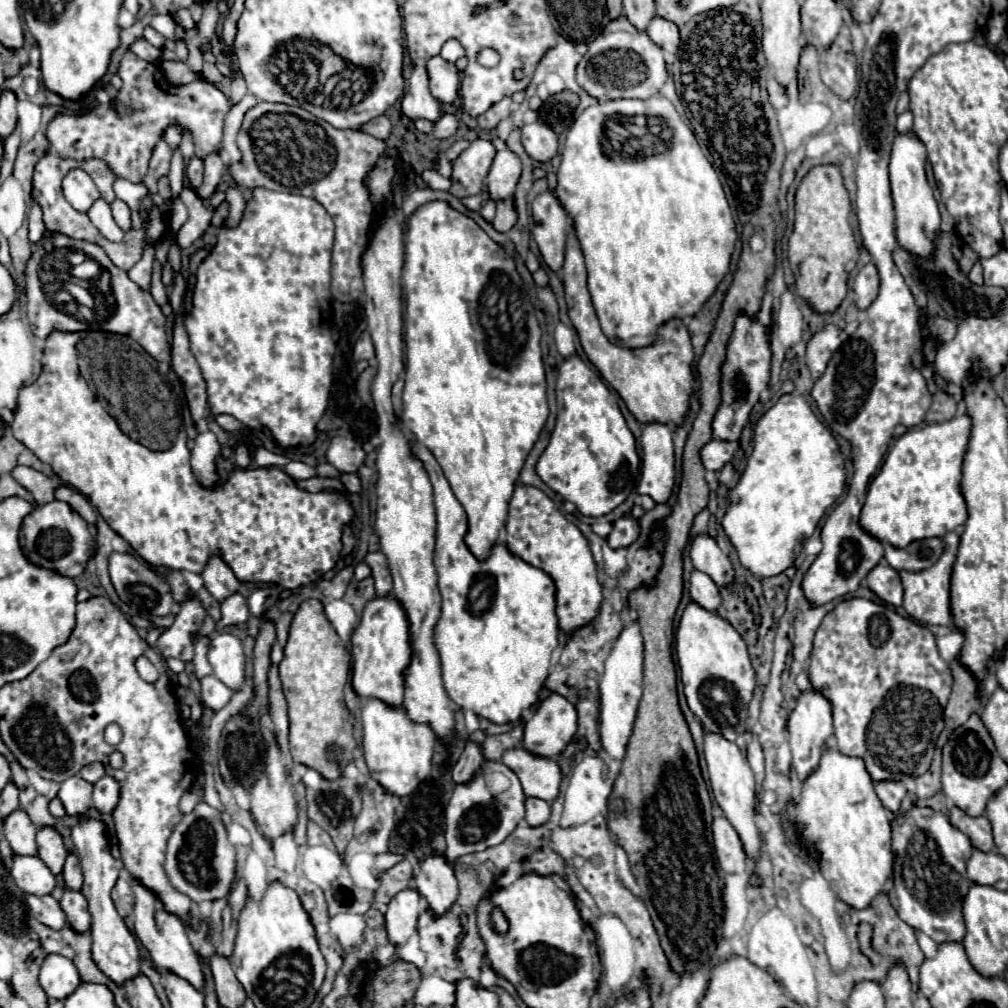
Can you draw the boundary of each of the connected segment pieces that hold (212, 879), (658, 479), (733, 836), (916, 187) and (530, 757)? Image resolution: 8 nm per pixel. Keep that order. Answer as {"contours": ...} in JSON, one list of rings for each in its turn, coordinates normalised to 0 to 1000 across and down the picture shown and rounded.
{"contours":[[[[203,794],[195,796],[189,808],[184,808],[174,819],[166,835],[166,853],[164,867],[170,879],[191,895],[223,891],[229,883],[233,871],[233,841],[225,833],[225,825],[219,813],[219,806],[209,802]]],[[[640,421],[636,431],[636,444],[638,466],[632,488],[646,492],[650,498],[662,498],[670,480],[670,454],[664,421]]],[[[721,812],[707,813],[707,835],[709,849],[719,865],[739,865],[741,863],[741,845],[737,835],[727,819],[721,819]]],[[[908,131],[890,133],[884,149],[884,161],[882,161],[884,192],[886,192],[888,218],[890,218],[890,238],[898,248],[910,254],[924,254],[926,238],[934,222],[932,202],[926,196],[926,188],[920,181],[918,163],[920,163],[920,149],[918,143],[910,137],[910,133]]],[[[507,742],[499,746],[497,756],[515,770],[521,790],[537,792],[543,796],[553,792],[559,770],[551,752],[533,750],[521,742]]]]}

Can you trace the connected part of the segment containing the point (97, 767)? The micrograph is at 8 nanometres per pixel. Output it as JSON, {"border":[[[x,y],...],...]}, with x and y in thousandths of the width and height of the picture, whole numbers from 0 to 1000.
{"border":[[[90,756],[90,758],[82,760],[78,768],[80,768],[80,770],[86,774],[86,776],[94,778],[98,772],[102,772],[102,770],[104,770],[104,760],[102,760],[100,756]]]}

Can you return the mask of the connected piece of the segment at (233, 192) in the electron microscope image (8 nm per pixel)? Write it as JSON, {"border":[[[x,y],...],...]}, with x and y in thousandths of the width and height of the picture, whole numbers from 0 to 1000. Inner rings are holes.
{"border":[[[227,187],[225,188],[225,200],[227,200],[227,214],[223,218],[223,224],[233,226],[237,222],[237,218],[241,216],[241,210],[243,210],[243,194],[237,187]]]}

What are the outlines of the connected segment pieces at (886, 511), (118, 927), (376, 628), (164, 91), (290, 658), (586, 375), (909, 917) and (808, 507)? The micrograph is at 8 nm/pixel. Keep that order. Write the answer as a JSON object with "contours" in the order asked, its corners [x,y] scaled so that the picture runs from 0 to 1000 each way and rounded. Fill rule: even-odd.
{"contours":[[[[961,411],[947,413],[939,419],[902,425],[886,440],[874,468],[862,482],[854,506],[854,522],[888,544],[906,536],[936,532],[959,518],[959,500],[953,488],[953,460],[963,435]]],[[[80,812],[72,819],[72,835],[76,849],[80,851],[82,871],[84,877],[80,881],[82,889],[88,895],[90,905],[90,927],[92,927],[92,952],[94,956],[116,976],[122,976],[124,972],[132,970],[138,964],[138,938],[132,925],[128,925],[124,913],[114,903],[114,897],[110,893],[110,883],[118,871],[118,863],[114,857],[114,851],[108,845],[104,815],[98,812]]],[[[384,589],[380,593],[370,593],[360,605],[358,619],[348,631],[348,649],[350,649],[350,683],[358,692],[372,690],[398,700],[402,688],[402,665],[408,659],[408,619],[400,599]]],[[[124,52],[120,58],[118,75],[122,85],[116,93],[116,115],[104,115],[100,119],[98,115],[57,113],[47,125],[47,151],[72,159],[102,159],[114,177],[138,183],[146,173],[152,147],[168,125],[178,125],[180,131],[189,133],[193,155],[203,157],[219,149],[221,119],[229,105],[217,87],[199,79],[172,85],[156,63],[136,58],[132,52]]],[[[316,595],[299,597],[287,625],[283,653],[277,659],[281,687],[287,698],[287,740],[293,756],[314,764],[320,772],[332,774],[350,754],[352,734],[344,716],[340,681],[346,673],[348,651],[338,639],[330,621],[320,609]]],[[[572,351],[555,363],[551,387],[557,407],[545,442],[533,458],[533,470],[547,486],[568,498],[578,512],[598,512],[614,502],[634,476],[636,456],[630,435],[604,385]]],[[[906,800],[902,806],[892,810],[884,817],[884,821],[888,879],[882,885],[882,895],[890,903],[892,911],[896,911],[896,915],[922,927],[930,937],[941,933],[953,935],[957,927],[953,897],[963,879],[963,873],[959,871],[957,863],[965,843],[963,833],[953,823],[949,823],[938,808],[912,800]]],[[[779,391],[763,405],[749,423],[747,448],[741,456],[741,464],[735,470],[729,484],[721,486],[721,508],[717,512],[717,526],[733,550],[733,558],[749,573],[765,573],[787,562],[789,554],[797,546],[797,536],[803,534],[818,506],[836,490],[838,464],[836,452],[828,435],[811,417],[809,409],[797,393]]]]}

